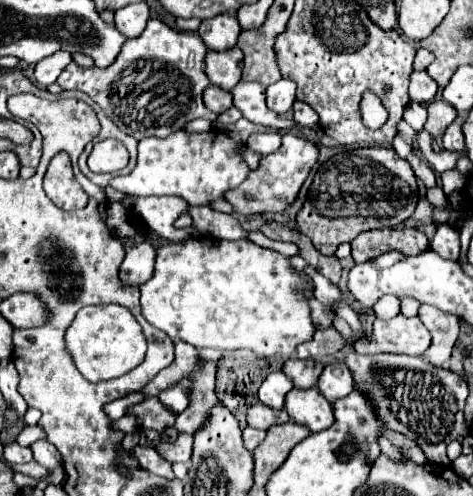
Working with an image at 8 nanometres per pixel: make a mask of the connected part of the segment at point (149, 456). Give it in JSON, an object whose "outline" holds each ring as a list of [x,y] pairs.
{"outline":[[[136,445],[130,453],[138,459],[140,467],[144,467],[146,471],[152,471],[152,473],[156,473],[156,475],[160,475],[160,477],[166,477],[166,479],[168,479],[168,477],[174,479],[174,473],[172,473],[172,469],[170,469],[170,461],[166,461],[162,455],[158,455],[156,449]]]}

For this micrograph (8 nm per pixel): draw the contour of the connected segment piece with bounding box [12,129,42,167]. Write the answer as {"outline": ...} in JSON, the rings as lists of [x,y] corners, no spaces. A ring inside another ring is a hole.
{"outline":[[[34,129],[32,131],[34,139],[32,143],[26,143],[26,145],[16,145],[12,151],[18,153],[18,159],[22,165],[30,165],[30,167],[36,167],[40,157],[42,157],[42,135]]]}

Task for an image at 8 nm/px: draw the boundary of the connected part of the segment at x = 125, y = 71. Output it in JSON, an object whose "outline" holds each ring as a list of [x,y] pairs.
{"outline":[[[150,19],[142,35],[130,39],[108,69],[84,69],[72,61],[60,73],[58,85],[84,91],[122,131],[138,141],[144,137],[168,137],[192,119],[204,117],[212,123],[218,119],[202,103],[202,91],[210,85],[204,73],[206,51],[198,33],[174,31],[158,19]]]}

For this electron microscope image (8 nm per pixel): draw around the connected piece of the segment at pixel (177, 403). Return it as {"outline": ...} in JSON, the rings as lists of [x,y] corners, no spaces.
{"outline":[[[182,379],[178,385],[162,391],[158,395],[158,401],[170,411],[182,413],[188,407],[188,391],[190,391],[190,379]]]}

